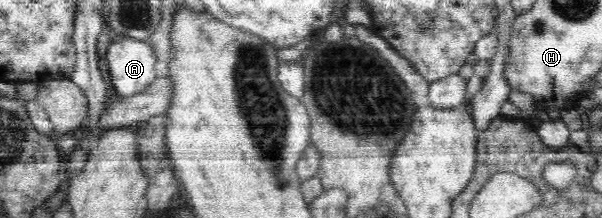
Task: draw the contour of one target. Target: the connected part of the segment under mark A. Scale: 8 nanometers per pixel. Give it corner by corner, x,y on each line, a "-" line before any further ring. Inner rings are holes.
120,37
110,44
107,59
112,86
120,97
146,90
161,73
148,41

